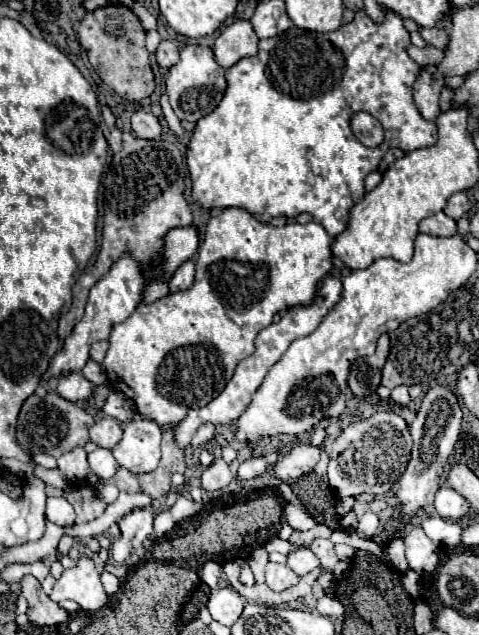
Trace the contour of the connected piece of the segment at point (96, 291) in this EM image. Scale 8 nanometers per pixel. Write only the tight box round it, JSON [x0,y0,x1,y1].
[43,257,145,379]

